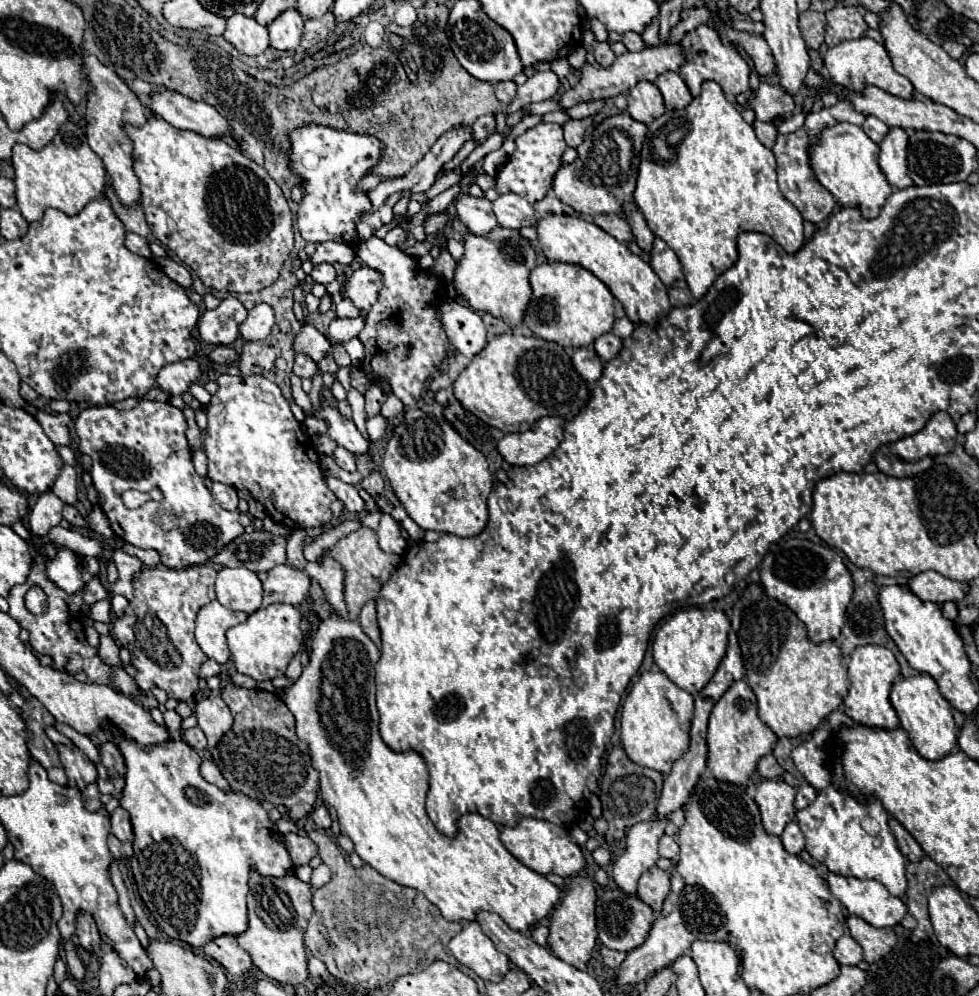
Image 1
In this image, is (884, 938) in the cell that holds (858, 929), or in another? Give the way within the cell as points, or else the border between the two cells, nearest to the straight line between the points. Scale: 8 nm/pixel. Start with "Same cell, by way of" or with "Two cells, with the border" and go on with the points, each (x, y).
Same cell, by way of (871, 934)

